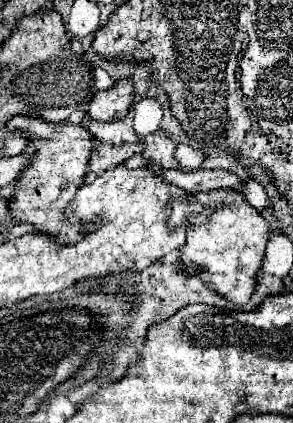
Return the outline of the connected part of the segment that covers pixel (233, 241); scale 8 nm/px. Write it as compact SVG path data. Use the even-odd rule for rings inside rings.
M218 191L192 193L188 201L184 203L172 203L172 213L168 217L168 227L186 227L186 243L180 249L180 263L182 271L188 275L200 277L206 285L212 285L212 289L222 295L224 299L244 305L254 287L256 287L256 273L260 269L264 249L270 237L270 225L268 221L250 207L242 193L236 191ZM212 207L214 212L208 215L208 219L200 225L188 223L188 217L199 212L200 209Z

